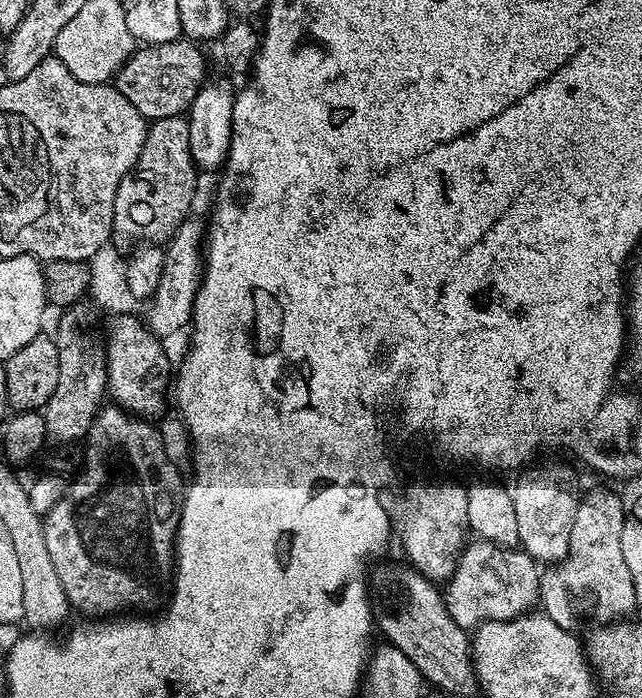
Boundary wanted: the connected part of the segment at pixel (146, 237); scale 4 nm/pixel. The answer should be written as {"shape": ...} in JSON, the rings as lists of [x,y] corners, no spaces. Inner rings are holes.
{"shape":[[[171,116],[149,123],[146,142],[138,162],[122,178],[118,194],[114,194],[114,222],[112,223],[111,243],[120,250],[131,250],[141,244],[163,245],[172,239],[178,226],[189,219],[192,199],[196,196],[196,175],[198,169],[190,154],[190,126],[184,116]]]}

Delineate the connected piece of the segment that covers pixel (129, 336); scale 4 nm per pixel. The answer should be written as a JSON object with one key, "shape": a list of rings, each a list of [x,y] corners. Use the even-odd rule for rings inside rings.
{"shape":[[[136,314],[117,315],[112,320],[113,324],[108,328],[108,340],[106,336],[106,351],[108,353],[108,390],[107,395],[112,396],[117,405],[125,412],[141,418],[156,418],[164,408],[164,395],[170,392],[170,376],[168,380],[169,353],[164,350],[161,337],[156,336],[143,319]]]}

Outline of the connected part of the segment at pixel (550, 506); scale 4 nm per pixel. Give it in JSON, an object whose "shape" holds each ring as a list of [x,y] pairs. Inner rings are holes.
{"shape":[[[532,468],[511,489],[515,517],[518,518],[519,547],[529,552],[533,560],[544,566],[555,566],[566,558],[570,550],[570,530],[574,530],[574,518],[578,514],[580,500],[568,489],[568,472],[564,468]]]}

